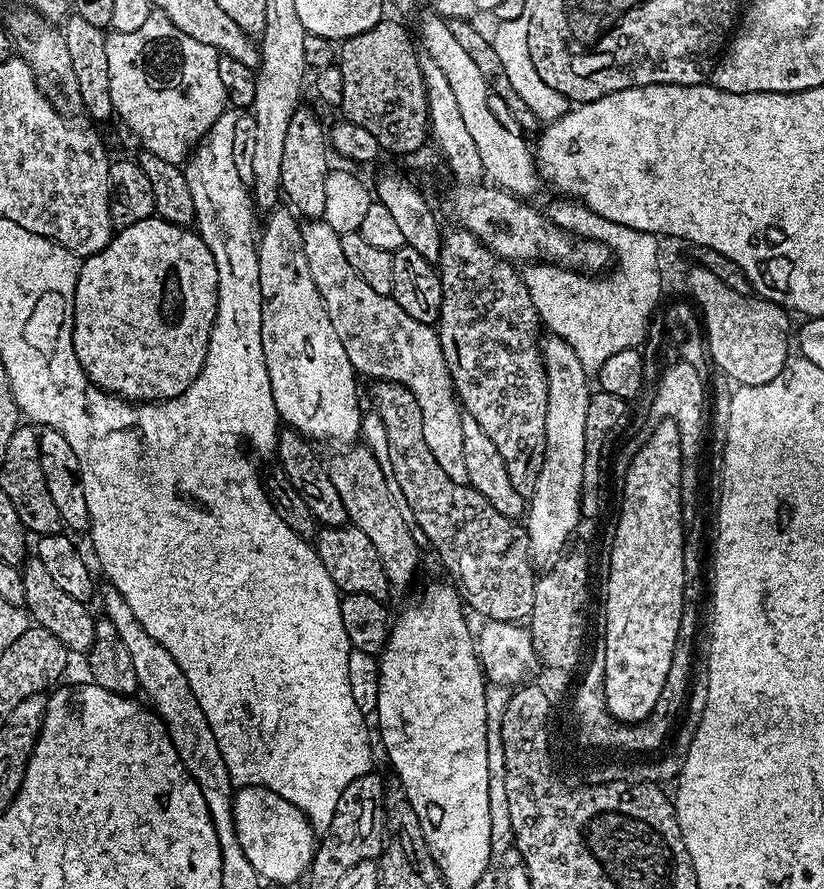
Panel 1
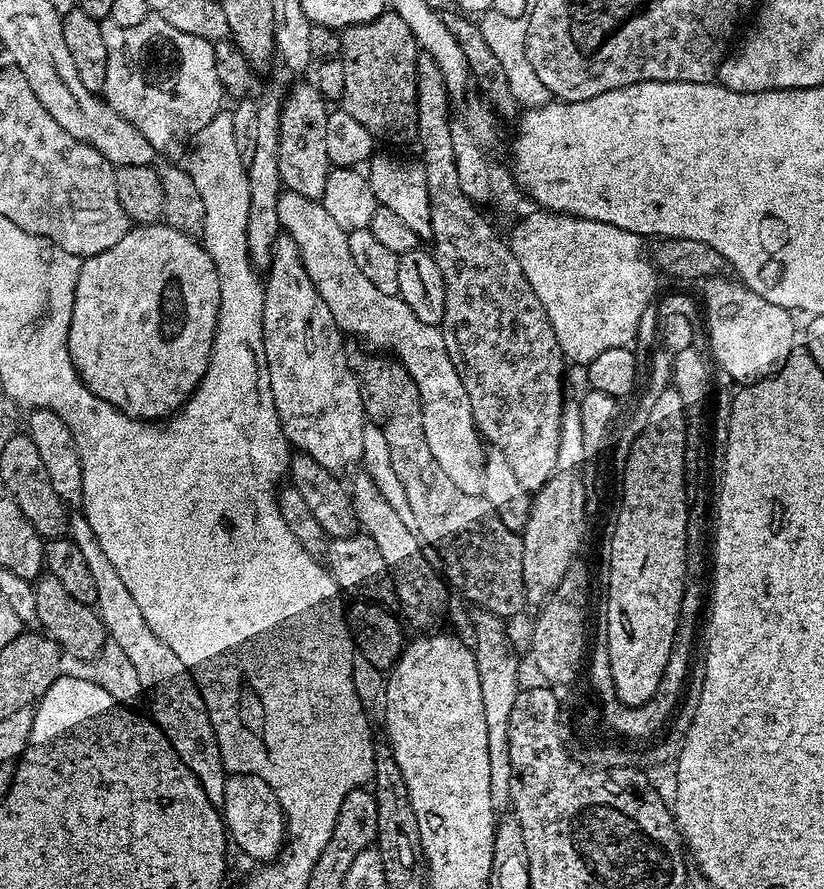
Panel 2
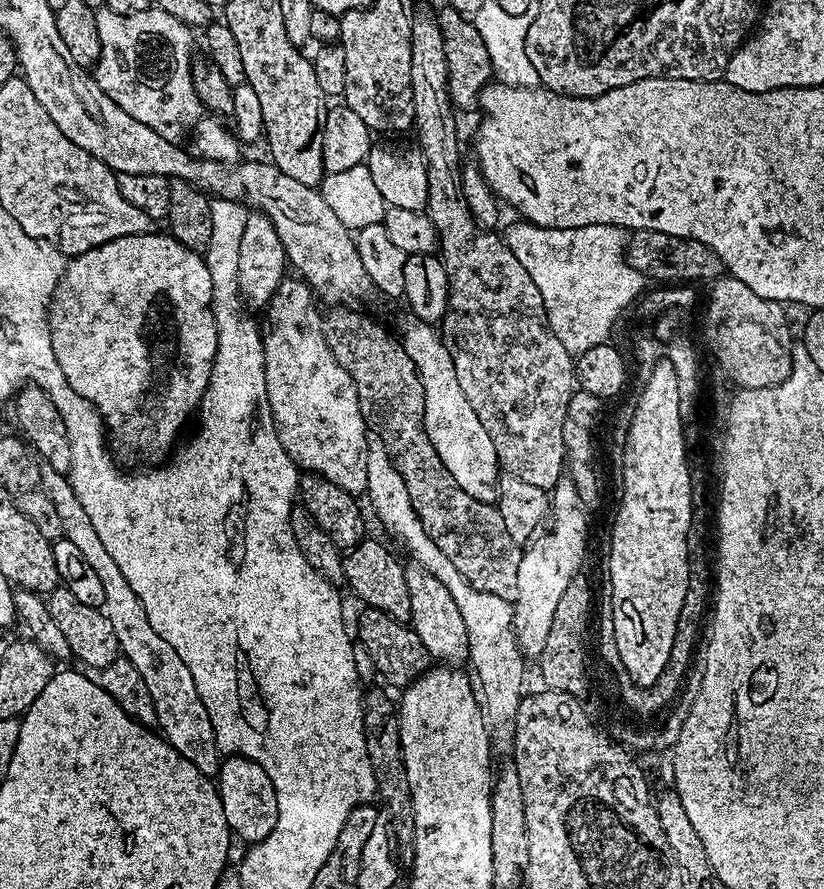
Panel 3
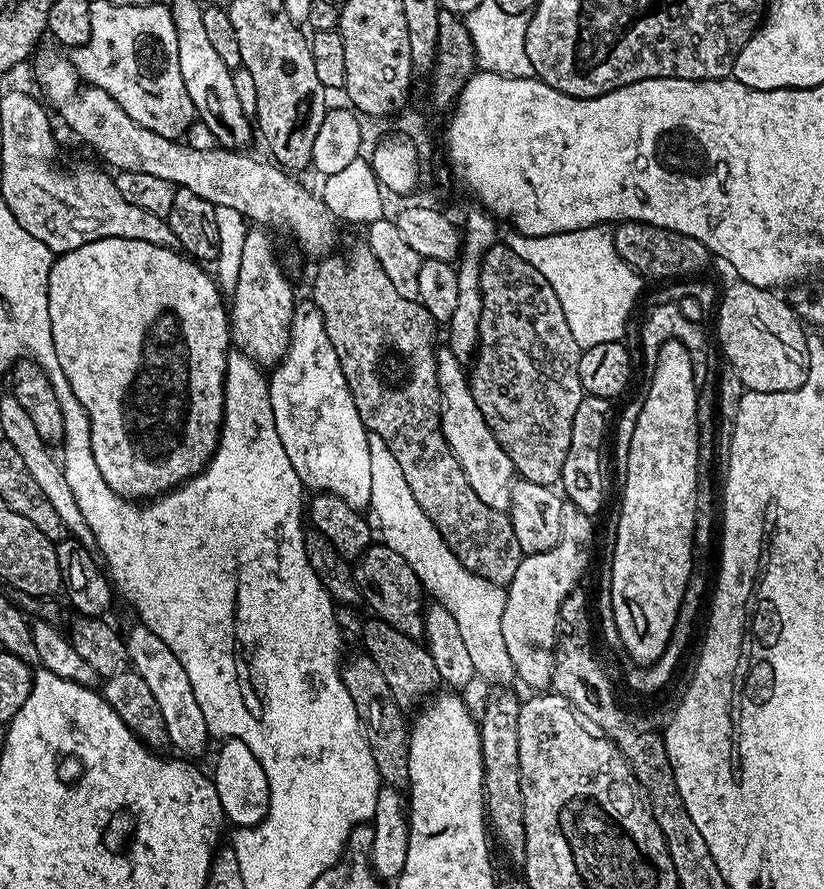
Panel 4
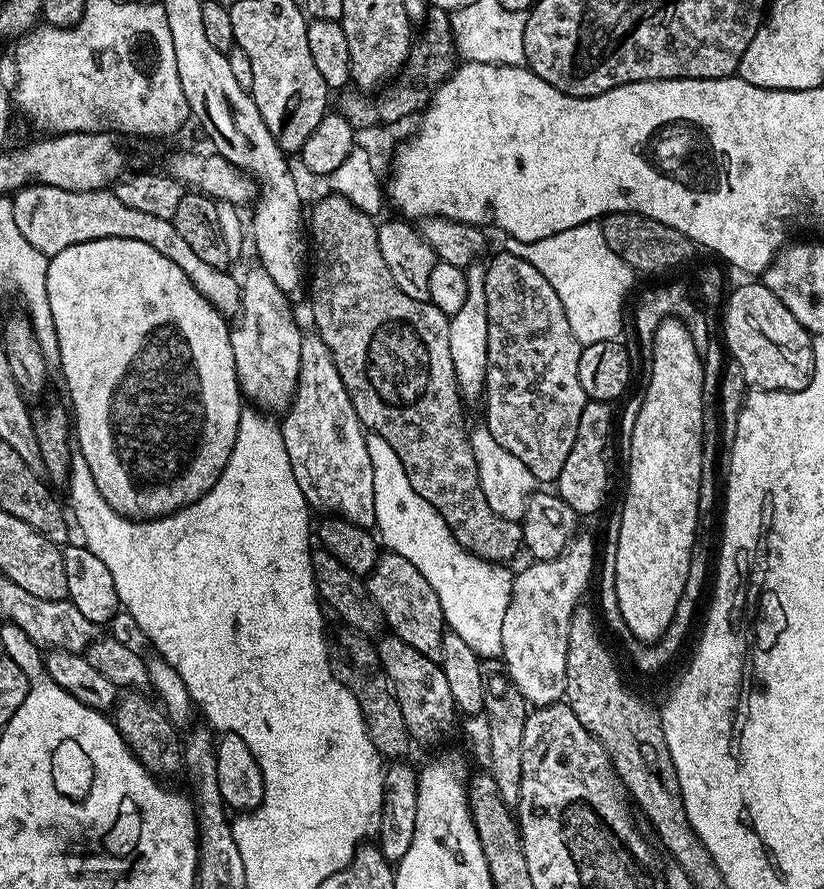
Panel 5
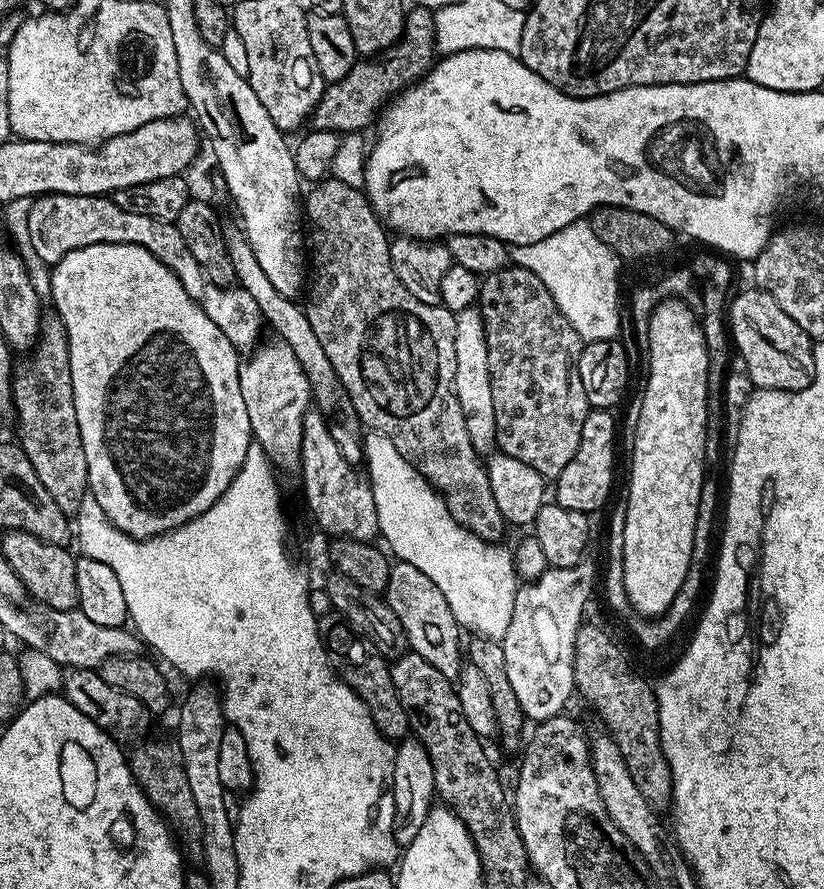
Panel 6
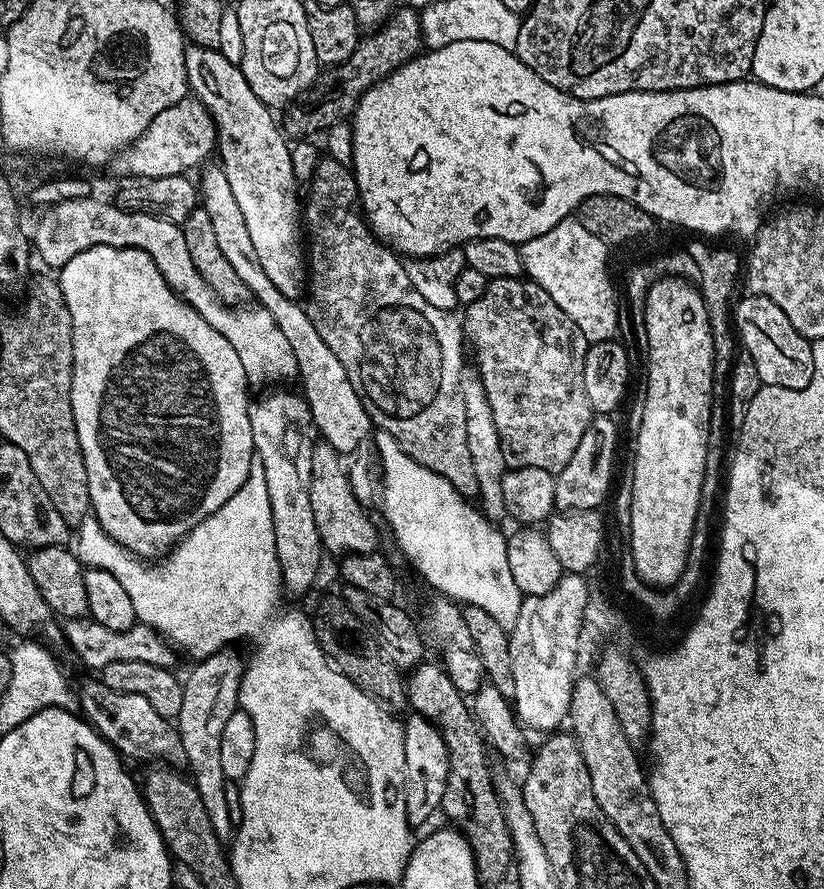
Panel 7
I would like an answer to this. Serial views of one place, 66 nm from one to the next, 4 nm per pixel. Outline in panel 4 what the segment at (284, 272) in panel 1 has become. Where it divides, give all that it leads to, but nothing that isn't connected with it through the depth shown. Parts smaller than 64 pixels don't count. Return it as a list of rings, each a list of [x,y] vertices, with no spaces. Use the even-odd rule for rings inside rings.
[[[305,304],[305,308],[304,305],[297,307],[295,314],[292,315],[288,349],[280,363],[270,372],[268,393],[270,406],[274,410],[274,426],[278,426],[278,438],[282,438],[282,446],[290,458],[290,466],[297,472],[305,489],[313,493],[329,492],[342,498],[342,502],[346,502],[350,507],[364,510],[372,504],[369,431],[358,414],[358,406],[354,406],[346,374],[342,374],[342,366],[338,362],[338,354],[334,354],[334,346],[330,346],[322,314],[315,304]]]

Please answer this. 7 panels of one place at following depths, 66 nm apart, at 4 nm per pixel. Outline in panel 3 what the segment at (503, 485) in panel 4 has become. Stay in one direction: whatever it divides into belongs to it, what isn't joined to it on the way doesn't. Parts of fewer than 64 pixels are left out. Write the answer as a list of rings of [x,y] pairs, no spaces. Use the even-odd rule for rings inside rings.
[[[411,322],[404,328],[402,343],[416,366],[416,372],[424,391],[424,429],[442,458],[442,466],[450,470],[450,478],[478,502],[495,504],[498,481],[502,475],[500,459],[496,457],[494,442],[486,434],[486,426],[474,414],[474,406],[466,399],[462,385],[458,383],[458,370],[454,370],[452,348],[444,345],[442,337],[431,324]]]

